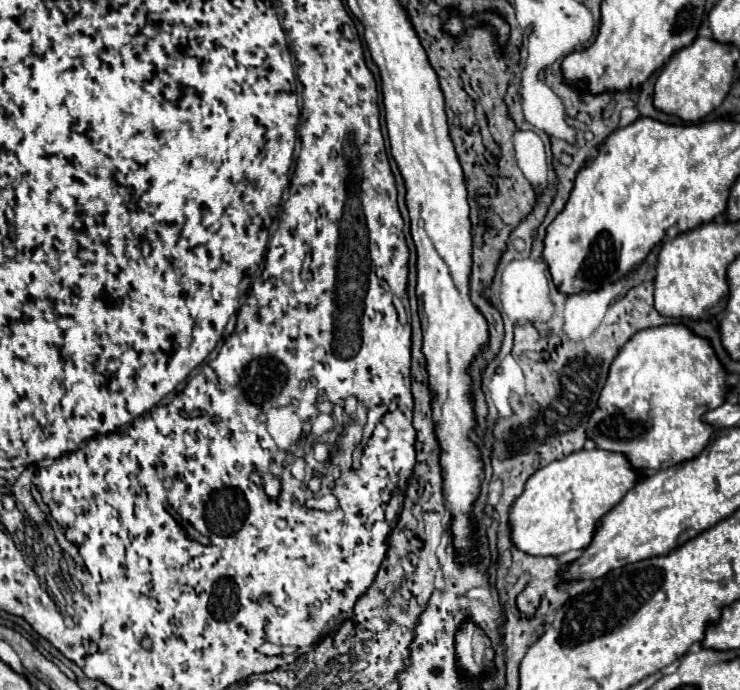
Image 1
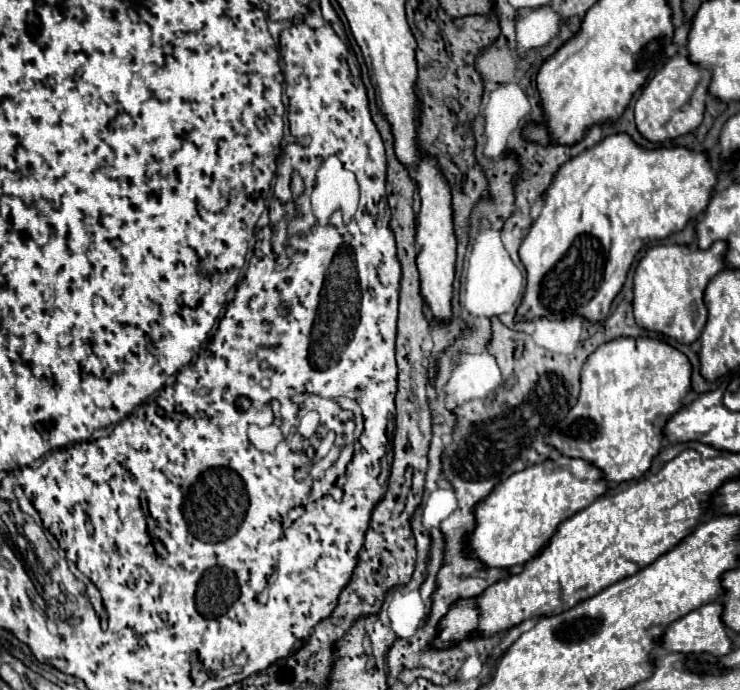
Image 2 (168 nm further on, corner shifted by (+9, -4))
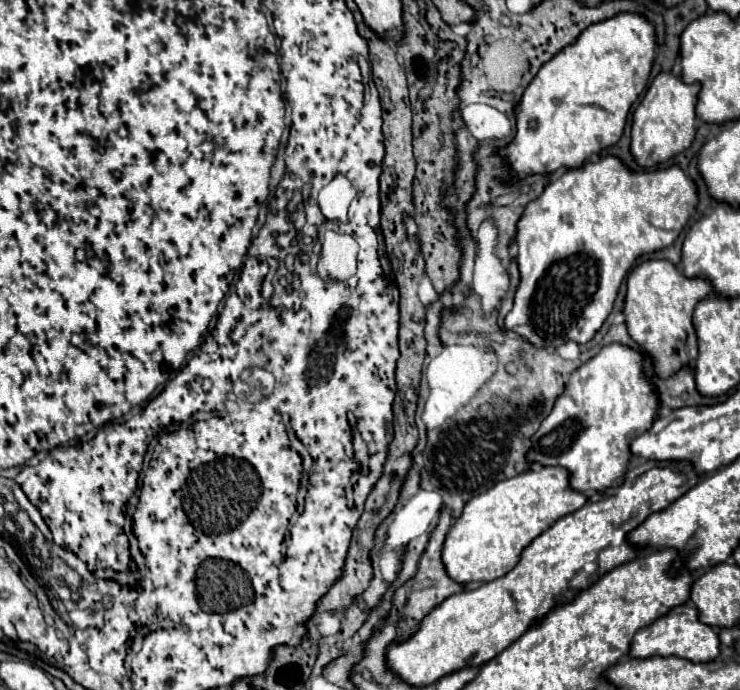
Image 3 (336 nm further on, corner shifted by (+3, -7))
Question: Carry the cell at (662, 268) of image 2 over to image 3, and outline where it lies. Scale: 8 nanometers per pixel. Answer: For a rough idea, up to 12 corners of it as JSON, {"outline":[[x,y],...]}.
{"outline":[[668,259],[634,267],[626,325],[666,379],[694,365],[712,291]]}

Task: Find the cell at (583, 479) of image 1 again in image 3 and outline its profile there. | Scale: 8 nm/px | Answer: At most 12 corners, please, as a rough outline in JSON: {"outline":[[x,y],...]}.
{"outline":[[560,465],[496,483],[464,507],[442,559],[494,581],[588,499]]}

